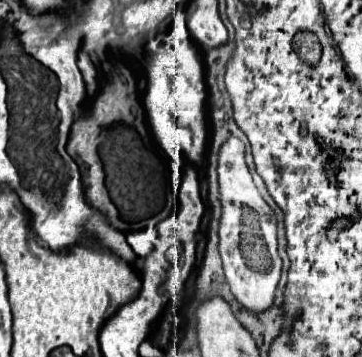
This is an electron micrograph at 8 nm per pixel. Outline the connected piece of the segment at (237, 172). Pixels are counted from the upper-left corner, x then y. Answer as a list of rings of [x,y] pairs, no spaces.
[[[228,138],[218,154],[218,192],[222,204],[220,216],[220,256],[224,274],[236,300],[252,310],[264,312],[274,302],[274,292],[280,280],[282,260],[276,252],[276,218],[272,208],[262,200],[250,170],[244,160],[244,144],[238,138]]]

